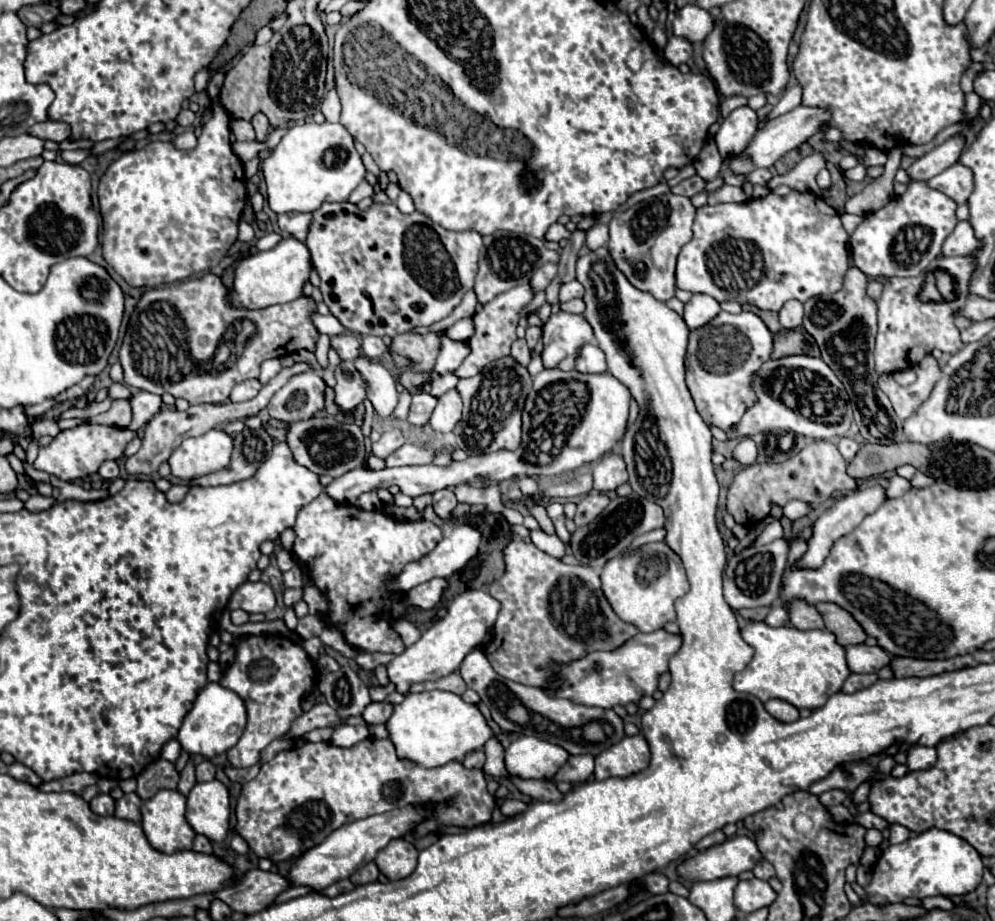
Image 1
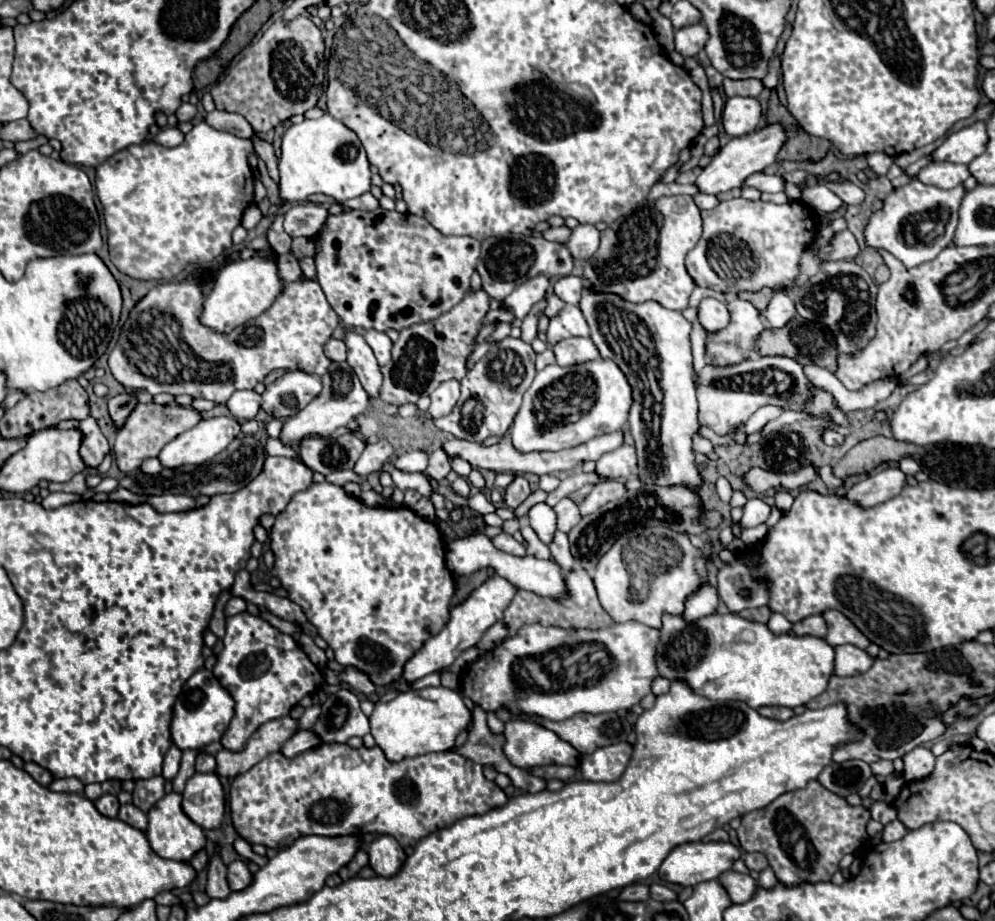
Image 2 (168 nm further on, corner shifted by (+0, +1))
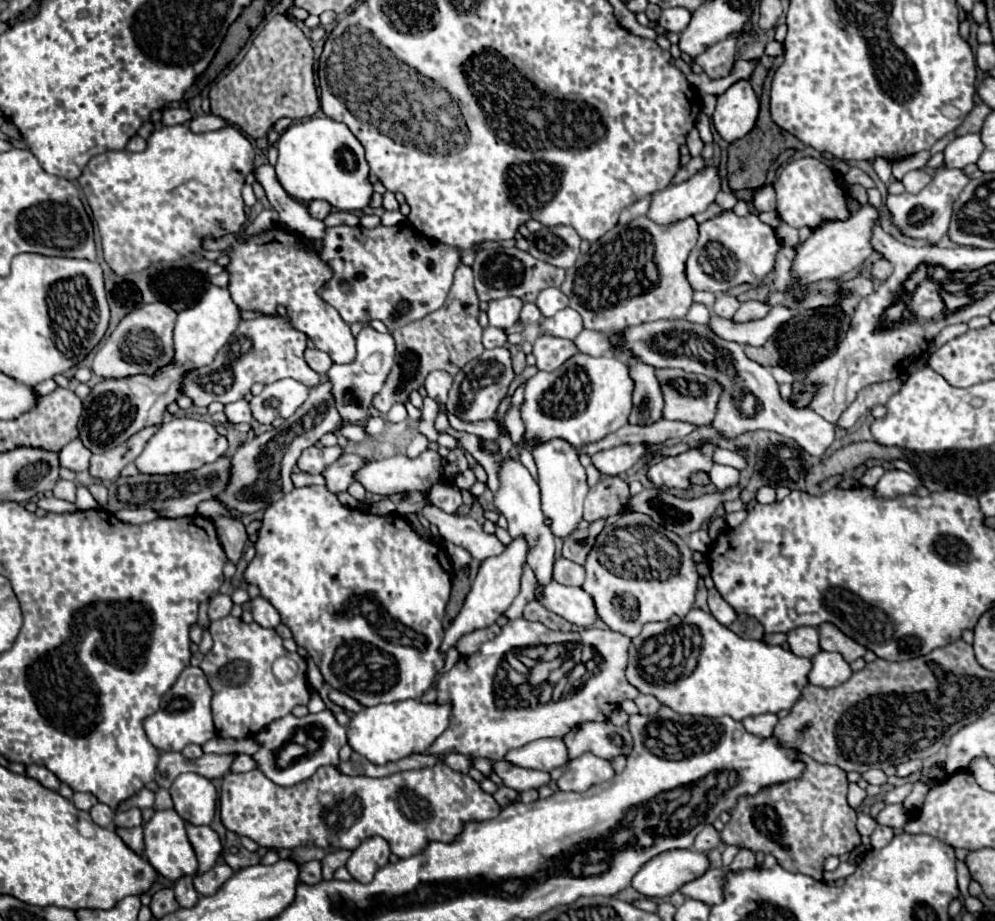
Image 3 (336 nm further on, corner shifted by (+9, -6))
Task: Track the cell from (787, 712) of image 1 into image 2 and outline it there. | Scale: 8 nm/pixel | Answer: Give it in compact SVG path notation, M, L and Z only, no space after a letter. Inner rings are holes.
M764 706L758 712L766 718L772 718L772 720L788 720L794 716L792 708L780 708L780 706Z

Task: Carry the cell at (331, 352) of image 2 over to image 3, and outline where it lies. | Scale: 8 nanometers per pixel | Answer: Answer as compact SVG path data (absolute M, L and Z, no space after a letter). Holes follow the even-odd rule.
M307 349L305 351L305 361L309 363L309 367L313 371L317 371L319 375L325 375L325 371L329 371L329 367L333 365L331 357L319 349Z

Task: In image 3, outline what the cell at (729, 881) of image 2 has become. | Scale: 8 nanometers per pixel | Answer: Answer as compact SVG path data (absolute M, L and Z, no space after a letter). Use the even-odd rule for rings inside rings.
M709 869L699 879L691 881L691 883L685 883L679 891L685 897L703 901L707 905L717 905L725 897L721 887L725 887L725 869Z

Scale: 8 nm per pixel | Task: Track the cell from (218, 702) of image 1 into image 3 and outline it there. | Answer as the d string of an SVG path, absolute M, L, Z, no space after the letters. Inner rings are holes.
M187 667L175 685L163 695L161 709L145 719L145 733L149 741L159 751L183 751L185 745L195 743L203 745L205 741L215 737L215 725L213 725L213 713L211 713L211 699L213 689L209 681L205 679L205 673L199 667Z

